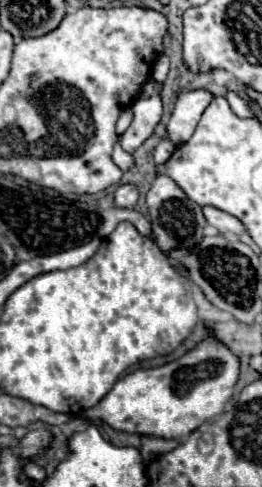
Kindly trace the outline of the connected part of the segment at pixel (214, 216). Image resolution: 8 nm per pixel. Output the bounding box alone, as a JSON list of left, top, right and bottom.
[204,207,246,235]

